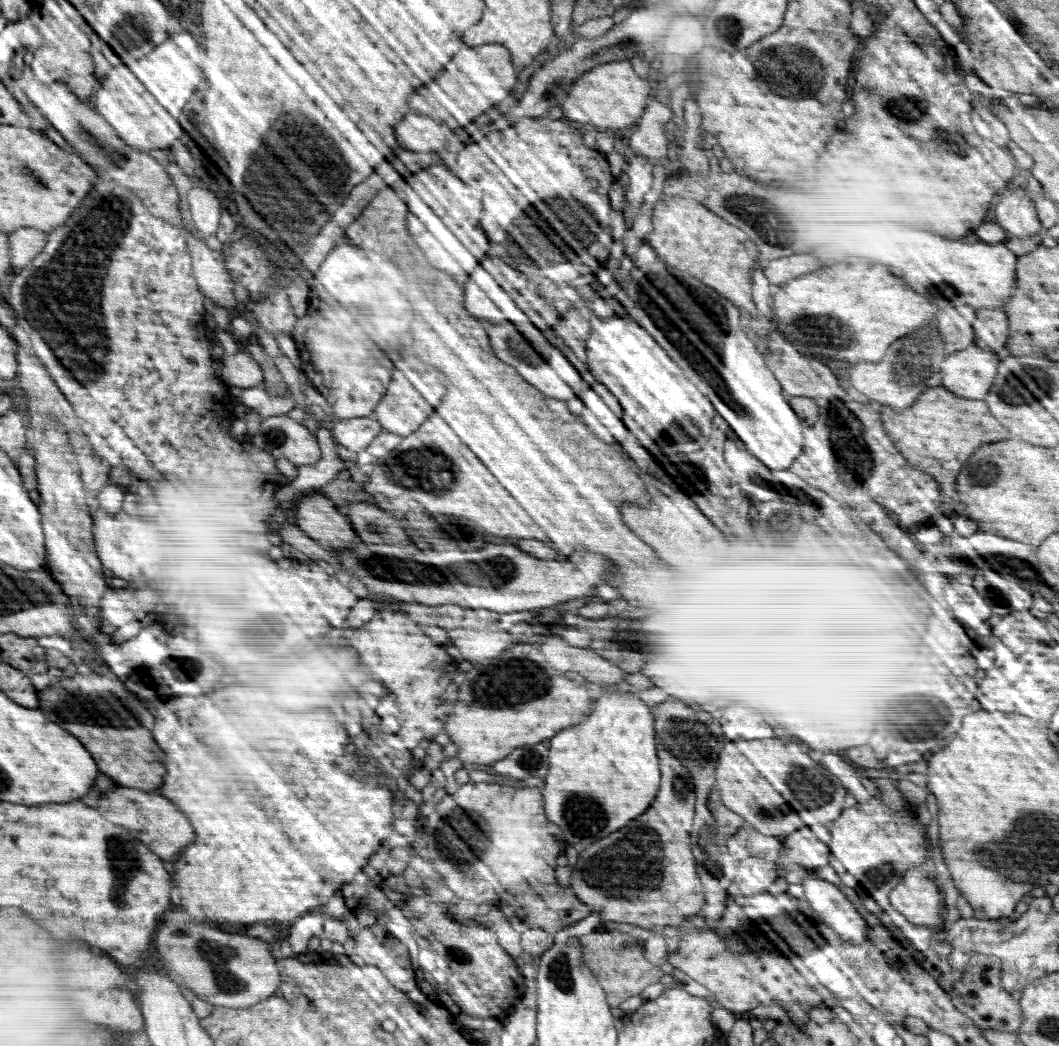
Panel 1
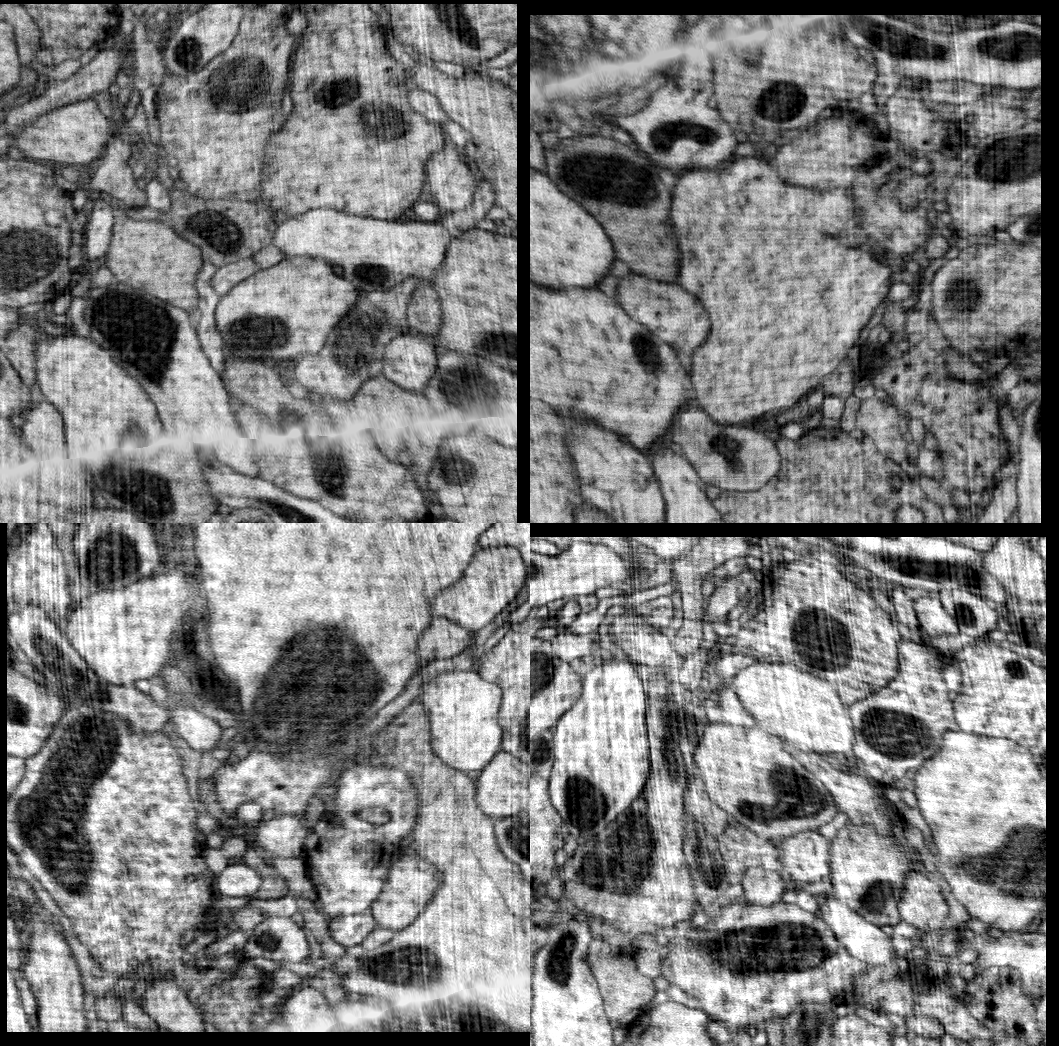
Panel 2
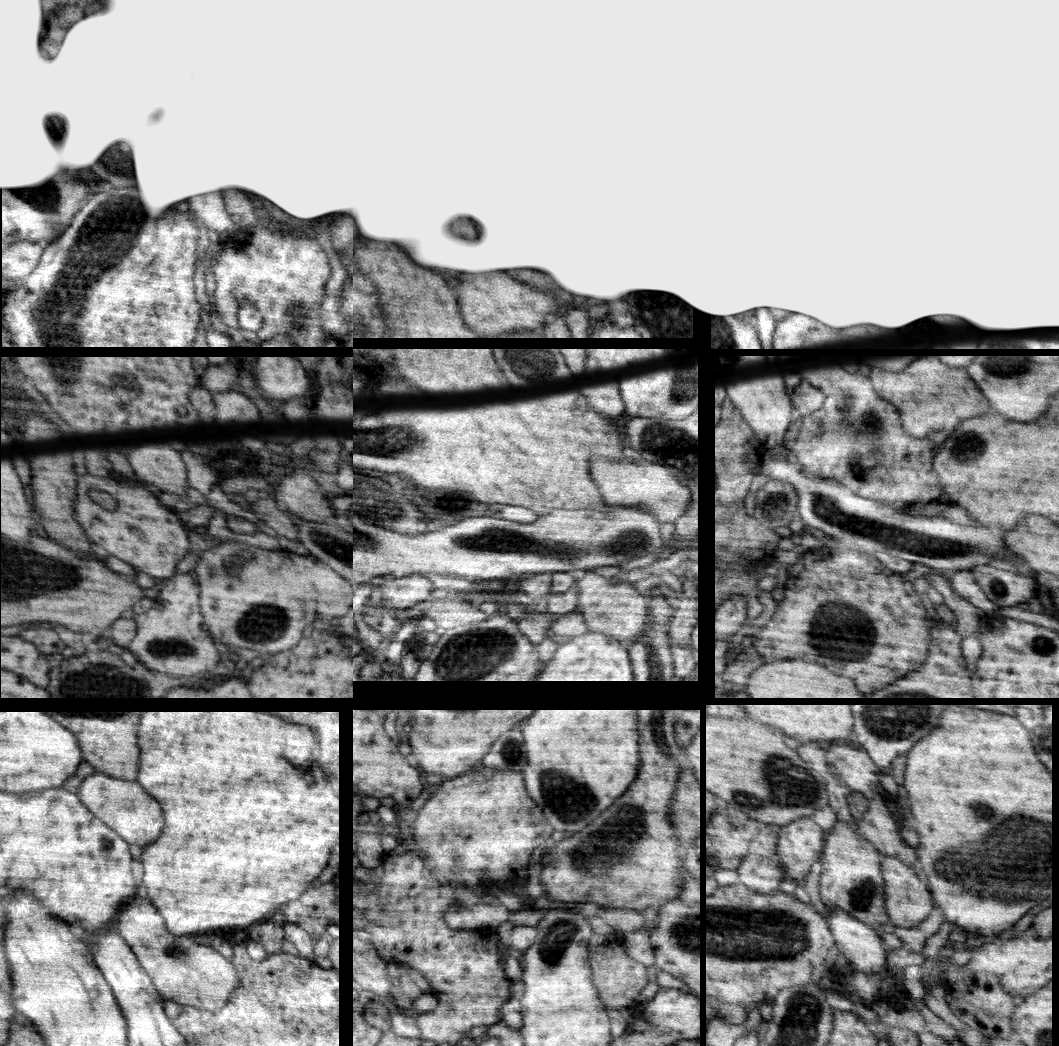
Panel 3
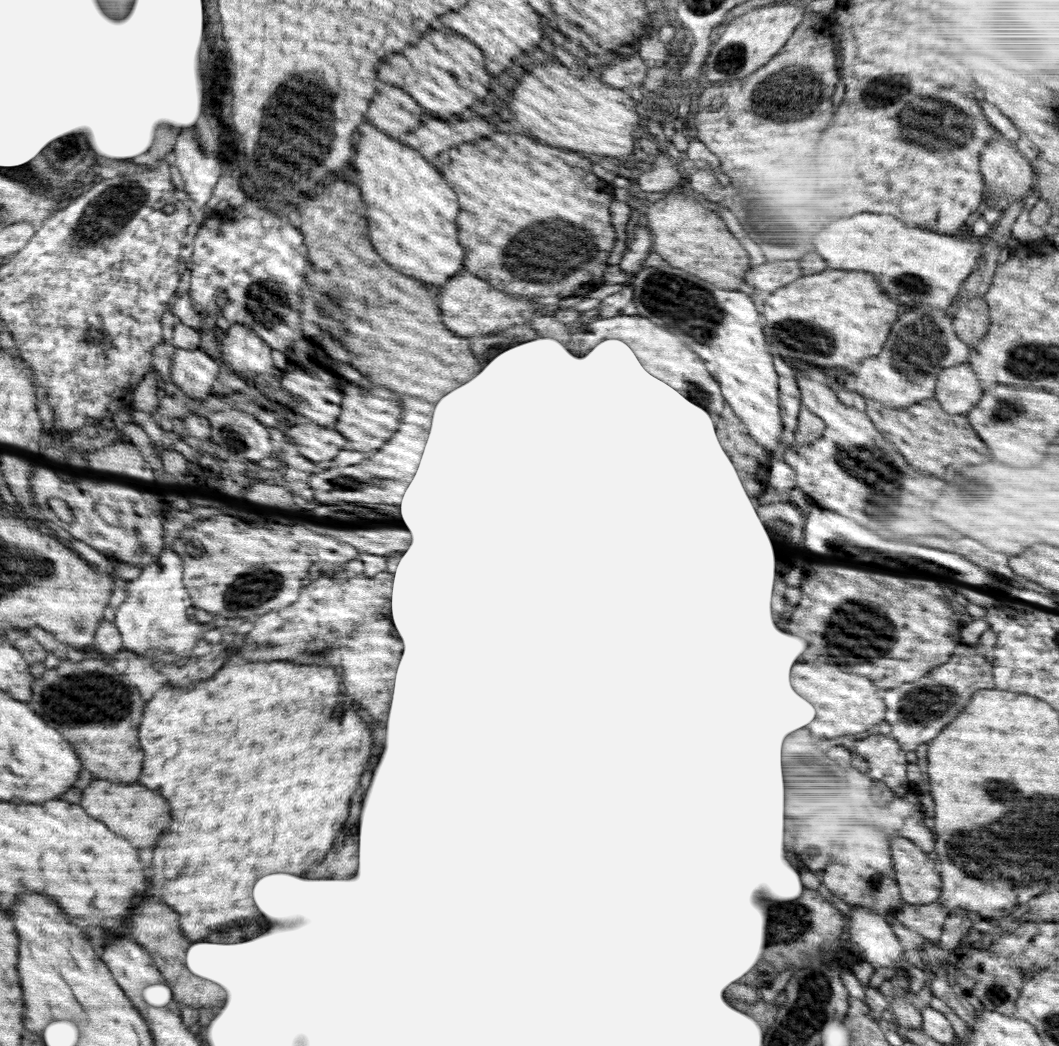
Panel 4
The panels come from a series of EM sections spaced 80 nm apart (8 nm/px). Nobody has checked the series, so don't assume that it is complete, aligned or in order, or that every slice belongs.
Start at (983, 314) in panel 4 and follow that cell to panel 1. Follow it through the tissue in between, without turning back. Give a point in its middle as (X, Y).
(990, 327)

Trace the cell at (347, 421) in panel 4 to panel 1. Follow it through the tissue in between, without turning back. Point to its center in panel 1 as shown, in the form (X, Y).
(416, 391)

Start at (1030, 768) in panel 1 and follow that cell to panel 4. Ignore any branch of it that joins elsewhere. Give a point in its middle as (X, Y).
(1011, 808)

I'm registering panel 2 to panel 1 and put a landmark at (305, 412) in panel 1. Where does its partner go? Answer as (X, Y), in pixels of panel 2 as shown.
(305, 915)

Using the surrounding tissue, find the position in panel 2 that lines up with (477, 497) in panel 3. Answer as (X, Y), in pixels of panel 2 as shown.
(501, 1016)

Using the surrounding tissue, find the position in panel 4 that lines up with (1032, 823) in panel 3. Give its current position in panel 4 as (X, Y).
(1055, 804)

